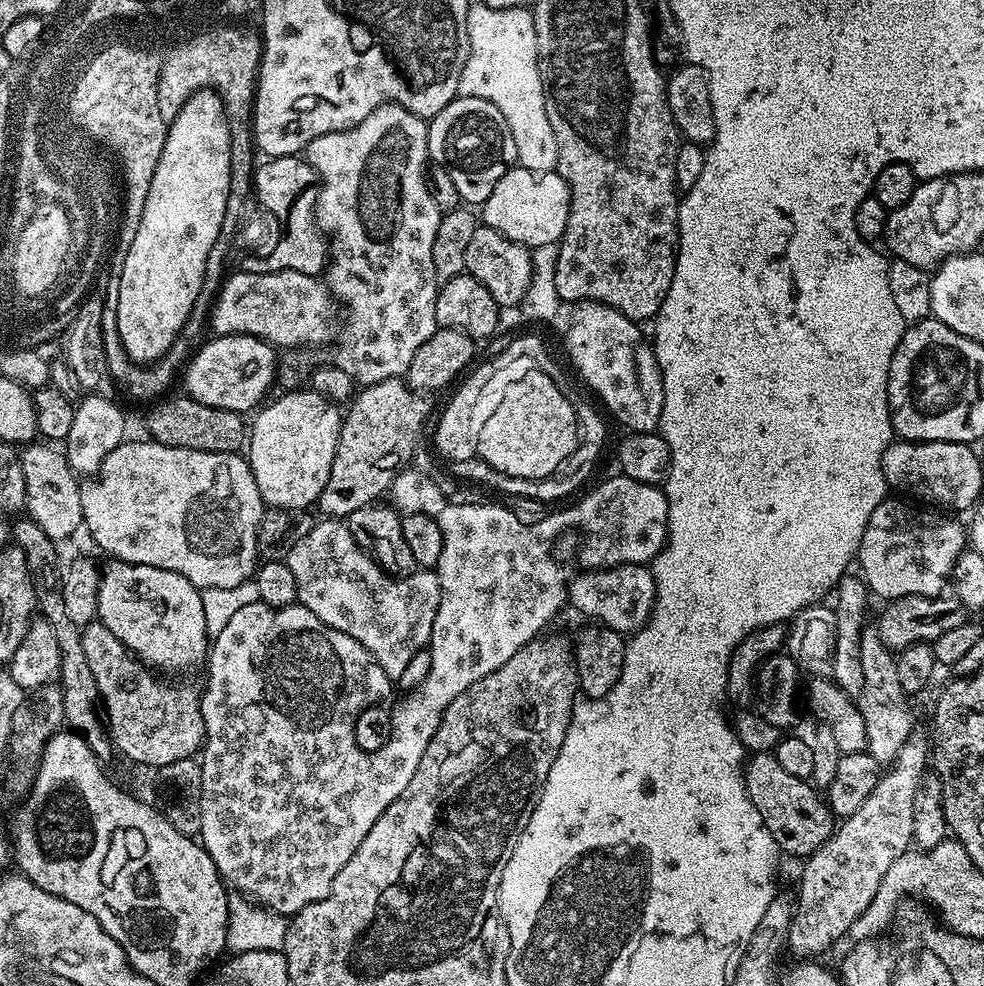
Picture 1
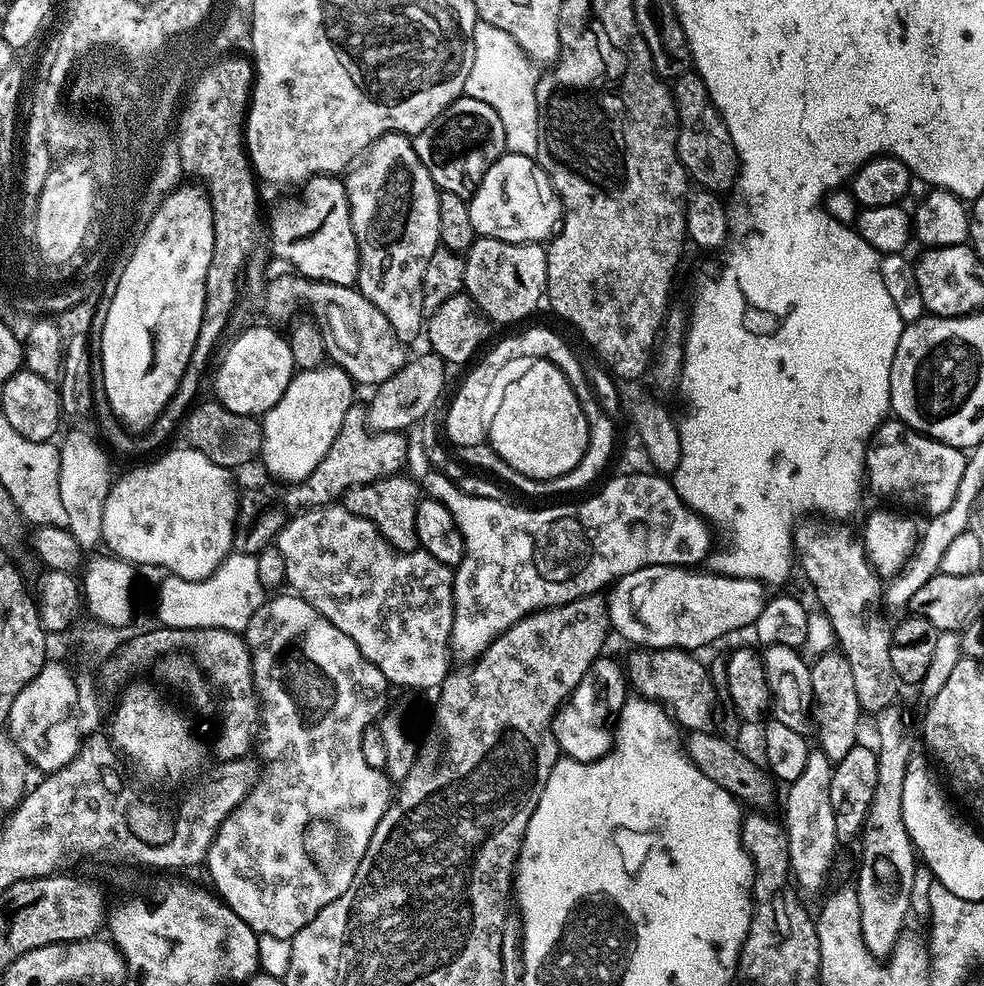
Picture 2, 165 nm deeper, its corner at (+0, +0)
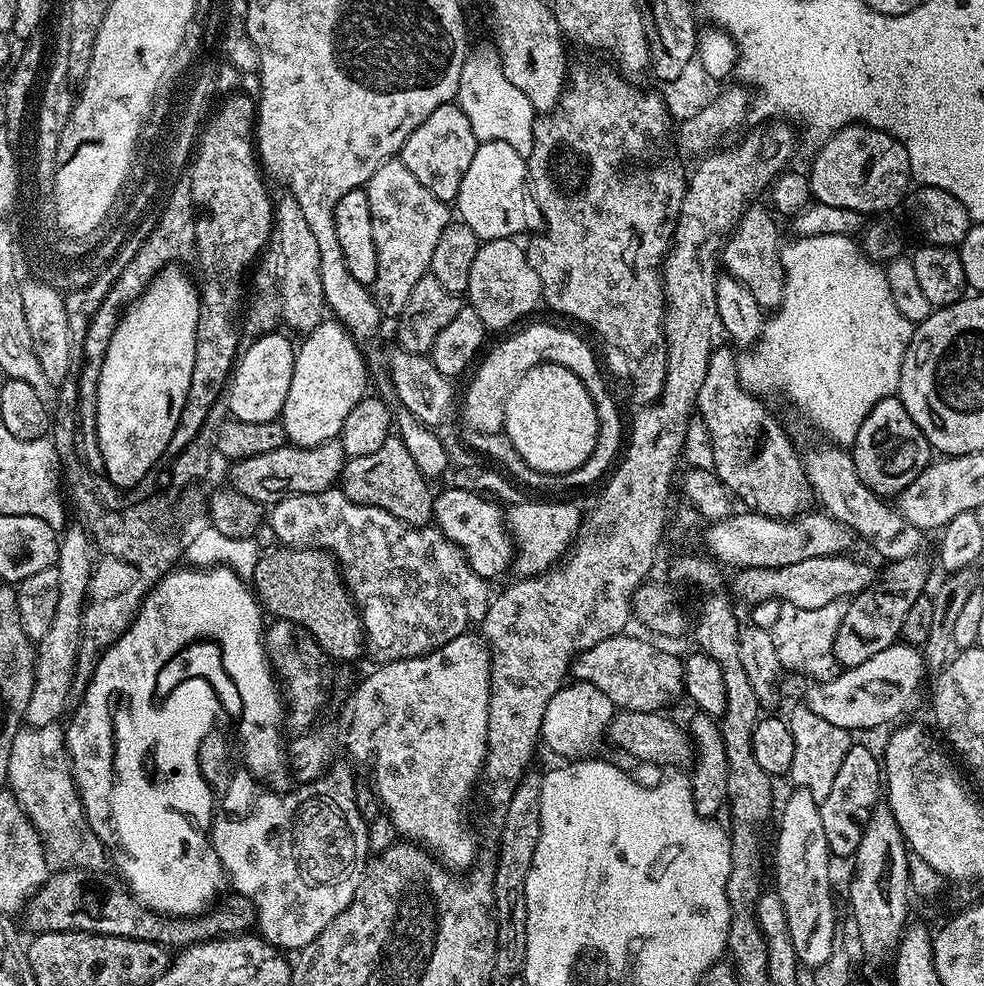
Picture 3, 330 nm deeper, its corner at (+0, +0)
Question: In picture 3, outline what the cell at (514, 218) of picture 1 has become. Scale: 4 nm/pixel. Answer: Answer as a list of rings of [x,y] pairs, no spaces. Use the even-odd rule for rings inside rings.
[[[486,140],[480,143],[477,143],[476,146],[476,153],[474,154],[474,158],[473,160],[470,162],[470,170],[466,170],[466,174],[464,175],[464,177],[462,178],[462,186],[460,187],[460,189],[458,190],[458,194],[456,195],[455,201],[454,201],[454,208],[457,208],[458,211],[460,211],[460,216],[459,219],[466,225],[466,226],[470,226],[470,230],[474,230],[474,234],[477,236],[477,238],[483,242],[485,240],[510,240],[513,238],[520,238],[520,235],[523,234],[523,232],[528,232],[531,233],[533,230],[536,229],[532,229],[531,228],[536,228],[536,227],[541,227],[542,224],[542,217],[540,215],[540,208],[536,205],[536,197],[528,183],[528,162],[526,157],[524,157],[522,154],[518,154],[518,150],[514,150],[514,146],[506,146],[506,142],[498,142],[497,140]]]

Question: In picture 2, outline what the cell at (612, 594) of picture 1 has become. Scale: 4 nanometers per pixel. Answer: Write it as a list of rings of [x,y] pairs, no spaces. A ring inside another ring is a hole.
[[[675,564],[646,566],[642,570],[634,570],[634,574],[626,574],[611,585],[606,596],[608,622],[615,635],[617,632],[622,639],[629,640],[632,646],[639,646],[644,650],[654,648],[697,650],[696,648],[704,648],[707,644],[738,631],[739,628],[751,629],[758,614],[762,614],[764,604],[770,599],[769,593],[764,591],[766,591],[764,581],[754,578],[734,578],[711,570],[697,570],[692,566]]]

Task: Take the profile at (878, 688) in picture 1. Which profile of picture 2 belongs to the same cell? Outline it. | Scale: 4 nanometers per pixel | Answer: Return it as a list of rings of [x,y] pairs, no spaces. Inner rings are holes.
[[[828,518],[805,519],[794,529],[794,548],[798,553],[799,571],[801,568],[805,578],[812,583],[820,603],[817,605],[833,624],[838,650],[854,670],[854,690],[858,690],[861,709],[865,713],[879,714],[897,703],[898,681],[894,661],[890,658],[893,625],[884,621],[882,580],[868,561],[863,535],[850,525]]]

